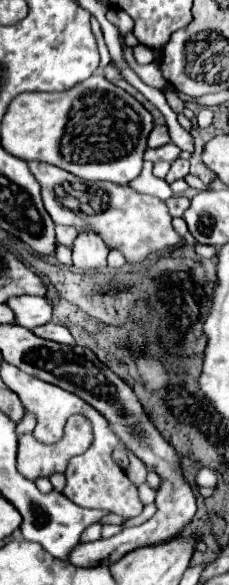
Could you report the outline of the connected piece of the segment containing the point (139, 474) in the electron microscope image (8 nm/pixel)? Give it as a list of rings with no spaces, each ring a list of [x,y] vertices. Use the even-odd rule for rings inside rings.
[[[126,450],[126,456],[128,456],[129,466],[125,474],[128,474],[128,478],[134,482],[134,484],[142,484],[147,478],[147,466],[143,462],[140,462],[130,450]]]

